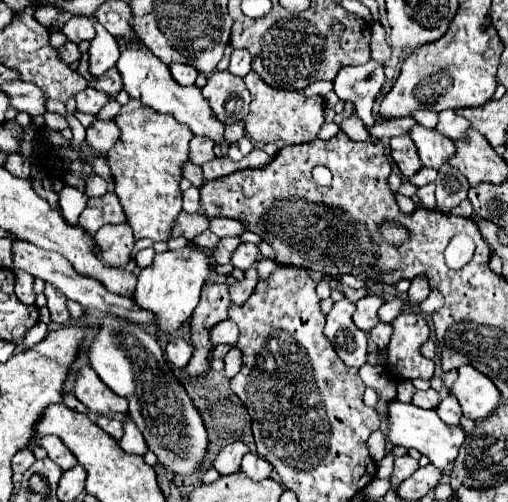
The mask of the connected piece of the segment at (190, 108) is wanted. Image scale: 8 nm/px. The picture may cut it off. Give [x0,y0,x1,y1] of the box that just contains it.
[115,37,225,143]

